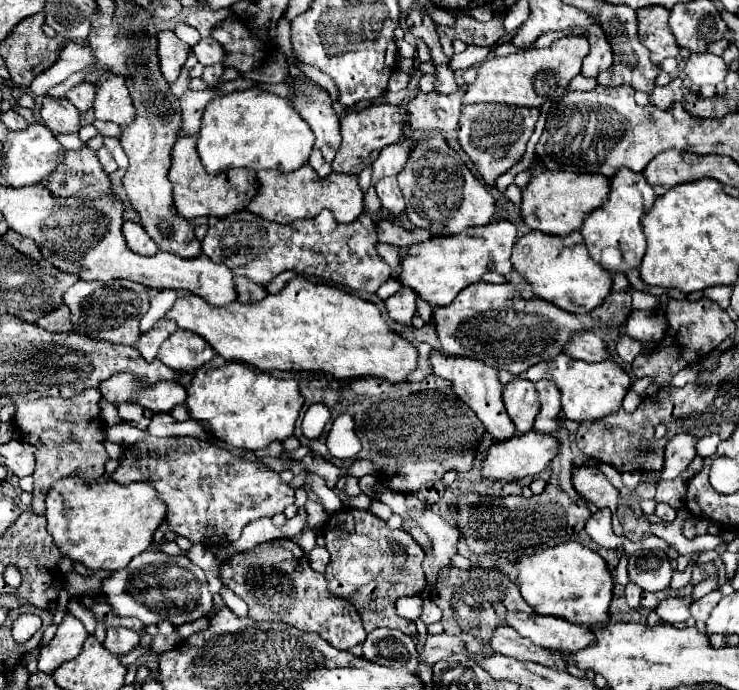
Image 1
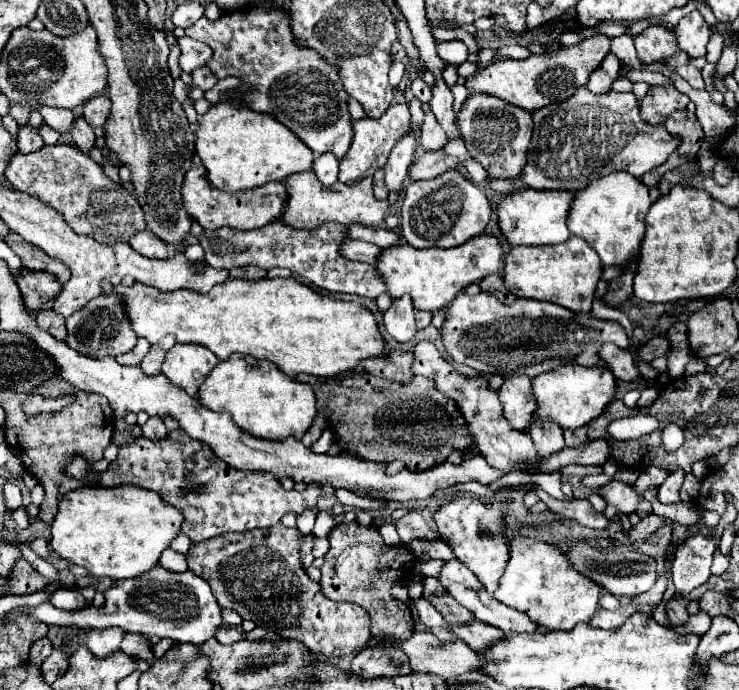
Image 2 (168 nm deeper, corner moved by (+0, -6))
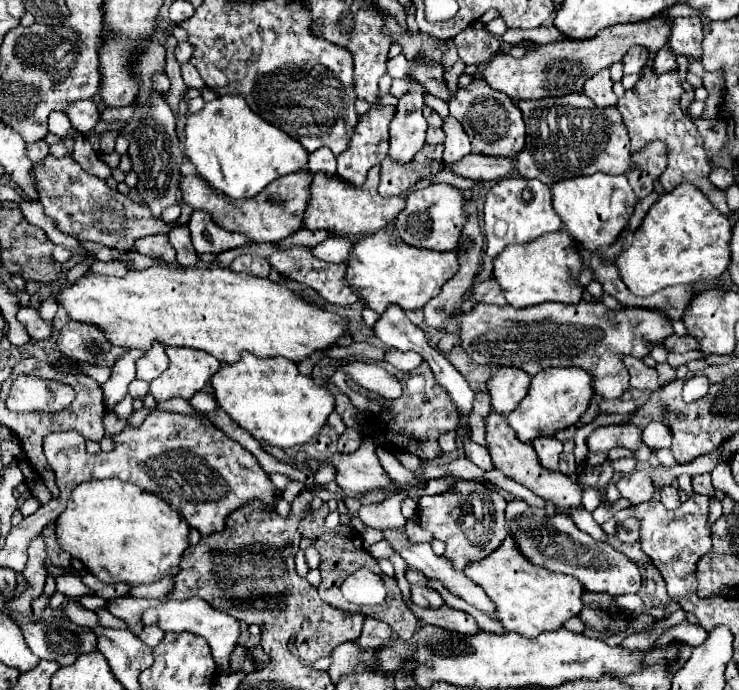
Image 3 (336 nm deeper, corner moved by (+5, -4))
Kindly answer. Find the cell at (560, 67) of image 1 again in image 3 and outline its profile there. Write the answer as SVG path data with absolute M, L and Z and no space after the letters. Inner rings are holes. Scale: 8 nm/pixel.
M660 12L652 20L640 24L616 24L598 32L592 40L560 40L552 44L540 44L538 48L528 50L522 58L514 58L508 52L496 54L484 68L482 78L494 88L508 94L512 100L536 100L546 96L566 96L572 92L582 92L586 78L592 78L602 68L610 68L614 62L620 62L624 52L632 46L642 46L650 52L658 52L668 44L672 32L672 20Z

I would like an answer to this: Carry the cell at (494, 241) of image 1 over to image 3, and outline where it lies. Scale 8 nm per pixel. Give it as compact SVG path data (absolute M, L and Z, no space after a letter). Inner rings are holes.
M380 230L360 238L348 256L348 276L346 280L360 296L360 300L382 314L390 304L400 306L402 310L418 310L430 298L440 294L440 288L458 268L458 252L434 252L408 246L400 236Z

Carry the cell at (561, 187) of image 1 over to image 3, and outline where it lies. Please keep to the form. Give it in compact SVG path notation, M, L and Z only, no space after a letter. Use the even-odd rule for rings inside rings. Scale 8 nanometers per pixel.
M520 176L502 178L486 194L484 204L484 234L486 234L486 254L498 256L508 244L530 242L546 232L556 232L562 228L560 216L552 208L550 188L540 180L528 180Z

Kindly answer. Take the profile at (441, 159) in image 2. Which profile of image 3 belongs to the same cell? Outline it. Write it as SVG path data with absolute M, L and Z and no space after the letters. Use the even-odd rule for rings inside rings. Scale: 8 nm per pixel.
M468 154L464 160L456 164L446 164L448 170L472 178L474 182L490 182L500 180L508 176L514 170L514 160L508 160L504 156L480 156L480 154Z

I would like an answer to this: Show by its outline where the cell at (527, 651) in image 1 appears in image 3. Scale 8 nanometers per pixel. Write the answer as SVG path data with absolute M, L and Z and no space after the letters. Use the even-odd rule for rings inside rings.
M408 600L406 606L408 606L408 608L414 612L414 616L418 616L424 624L440 626L440 628L446 628L446 630L452 630L452 632L460 632L460 634L474 634L474 632L478 632L476 620L474 620L470 614L466 614L466 612L458 612L458 610L448 608L448 606L442 606L442 608L436 608L436 610L420 608L420 606L416 606L412 600Z

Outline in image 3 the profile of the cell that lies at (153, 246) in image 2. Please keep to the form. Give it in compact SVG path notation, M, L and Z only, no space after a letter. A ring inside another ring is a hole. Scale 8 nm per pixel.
M154 234L148 238L140 238L134 242L134 250L140 254L146 254L150 258L156 258L160 262L166 262L166 264L176 262L176 250L168 242L166 234Z

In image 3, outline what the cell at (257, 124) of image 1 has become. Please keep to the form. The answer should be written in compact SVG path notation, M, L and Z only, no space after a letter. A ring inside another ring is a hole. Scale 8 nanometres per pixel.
M218 96L194 114L188 116L184 128L186 156L196 166L198 174L216 190L230 198L254 198L272 180L306 170L308 152L290 136L284 136L276 126L256 116L242 96Z

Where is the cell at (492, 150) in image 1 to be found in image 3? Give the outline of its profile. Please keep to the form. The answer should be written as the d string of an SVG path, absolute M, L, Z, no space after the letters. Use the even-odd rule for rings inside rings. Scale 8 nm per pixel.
M476 78L468 88L456 92L456 96L450 100L450 114L468 132L474 154L516 158L518 152L524 148L526 130L520 108L512 98L504 96L504 92L496 92L494 88L488 88L488 84L484 84L482 78Z

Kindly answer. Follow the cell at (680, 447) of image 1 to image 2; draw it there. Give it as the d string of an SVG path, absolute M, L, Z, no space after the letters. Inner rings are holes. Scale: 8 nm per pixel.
M675 470L671 472L665 482L659 486L659 502L663 504L673 504L673 502L679 502L679 488L683 484L683 478L685 478L685 472L681 470Z

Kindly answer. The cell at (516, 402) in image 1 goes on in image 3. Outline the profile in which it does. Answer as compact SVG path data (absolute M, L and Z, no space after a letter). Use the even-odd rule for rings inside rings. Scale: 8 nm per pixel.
M500 366L496 374L492 374L488 380L492 408L504 416L512 412L520 404L520 400L526 396L530 380L532 378L522 368Z

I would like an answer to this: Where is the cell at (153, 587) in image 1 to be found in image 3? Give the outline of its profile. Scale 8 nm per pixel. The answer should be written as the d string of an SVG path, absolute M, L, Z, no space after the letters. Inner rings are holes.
M188 598L180 604L164 604L164 606L158 606L158 608L150 608L142 614L142 624L144 626L152 626L152 624L160 626L166 632L184 632L186 630L186 632L204 636L206 642L212 648L212 656L214 656L220 670L228 670L230 654L238 646L238 638L240 638L240 620L232 618L226 612L210 608L210 604L206 604L200 598Z

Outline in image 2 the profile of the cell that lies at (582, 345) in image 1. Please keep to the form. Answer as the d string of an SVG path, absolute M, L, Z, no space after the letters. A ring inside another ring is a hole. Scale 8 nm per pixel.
M603 344L603 352L599 352L599 358L607 364L617 380L633 382L639 378L637 366L633 368L633 354L629 350L621 350L615 344Z

